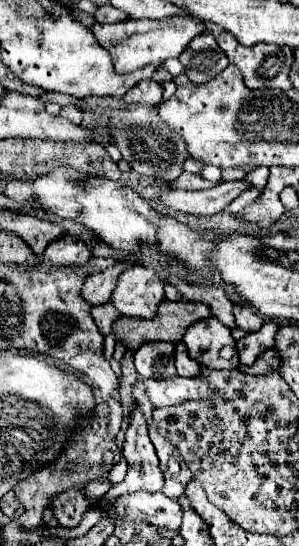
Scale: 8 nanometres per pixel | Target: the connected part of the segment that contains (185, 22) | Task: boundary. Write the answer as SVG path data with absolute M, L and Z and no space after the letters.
M168 17L168 19L156 19L156 21L128 19L124 23L114 23L114 25L96 23L92 27L92 31L94 31L98 43L112 55L114 71L128 75L150 63L162 65L166 59L178 57L186 49L186 45L192 41L192 37L204 33L206 27L202 27L202 21L198 21L194 17L190 17L190 19L188 17Z

